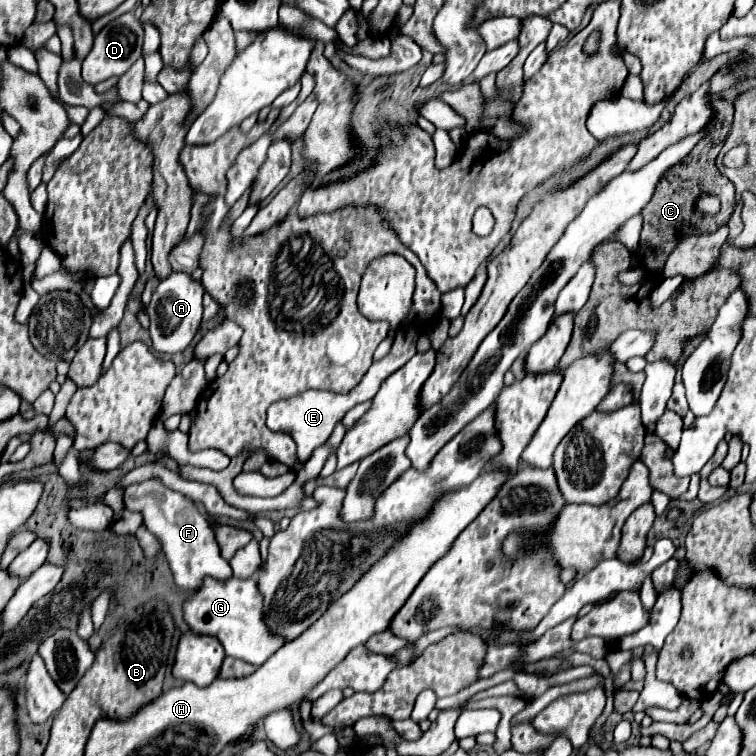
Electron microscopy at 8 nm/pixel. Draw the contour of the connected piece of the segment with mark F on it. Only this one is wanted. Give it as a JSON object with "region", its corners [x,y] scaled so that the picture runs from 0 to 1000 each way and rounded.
{"region":[[[196,634],[190,639],[169,642],[164,652],[164,665],[167,673],[185,676],[190,681],[190,694],[217,721],[217,731],[225,745],[233,774],[246,782],[257,782],[270,766],[270,761],[280,761],[286,766],[299,766],[302,761],[307,761],[302,742],[291,734],[291,724],[283,713],[278,692],[265,681],[257,663],[251,663],[249,657],[222,647],[209,634]]]}

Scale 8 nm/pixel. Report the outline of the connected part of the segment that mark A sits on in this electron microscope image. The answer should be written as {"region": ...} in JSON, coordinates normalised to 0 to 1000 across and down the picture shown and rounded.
{"region":[[[228,358],[220,369],[214,369],[201,390],[201,398],[193,409],[198,419],[198,446],[201,459],[214,467],[235,467],[243,464],[246,456],[259,443],[267,425],[267,390],[270,377],[265,369],[254,369],[251,361]]]}

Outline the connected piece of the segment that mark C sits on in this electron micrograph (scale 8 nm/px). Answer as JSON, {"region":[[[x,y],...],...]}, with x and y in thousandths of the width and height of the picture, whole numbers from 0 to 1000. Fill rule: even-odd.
{"region":[[[944,131],[944,152],[942,157],[937,160],[934,168],[939,168],[939,173],[934,173],[931,184],[926,189],[918,192],[918,197],[910,202],[907,210],[902,210],[897,218],[886,221],[876,237],[870,239],[868,245],[868,253],[862,258],[862,263],[857,266],[857,274],[852,274],[847,279],[849,290],[852,290],[852,298],[849,298],[849,311],[847,311],[847,319],[854,319],[857,329],[852,335],[853,352],[857,358],[874,360],[880,351],[884,337],[889,333],[889,329],[894,329],[902,308],[910,313],[910,311],[929,311],[929,308],[937,308],[937,306],[944,306],[950,303],[952,298],[958,298],[966,287],[966,282],[971,279],[974,274],[974,263],[971,263],[971,245],[963,239],[963,237],[952,237],[950,234],[950,224],[947,224],[947,216],[944,216],[944,205],[947,205],[947,197],[955,192],[955,187],[960,184],[963,179],[963,168],[968,163],[968,152],[971,152],[971,139],[968,134],[963,131]],[[926,255],[942,255],[942,258],[950,258],[955,263],[955,276],[950,284],[944,287],[929,287],[929,284],[921,284],[921,263]]]}

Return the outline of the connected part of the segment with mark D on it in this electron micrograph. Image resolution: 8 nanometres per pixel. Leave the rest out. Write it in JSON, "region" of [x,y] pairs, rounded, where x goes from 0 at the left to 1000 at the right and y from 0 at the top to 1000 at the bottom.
{"region":[[[164,17],[148,30],[143,30],[124,52],[124,62],[108,83],[108,102],[114,110],[127,112],[143,102],[164,99],[169,89],[188,73],[188,36],[175,17]]]}

